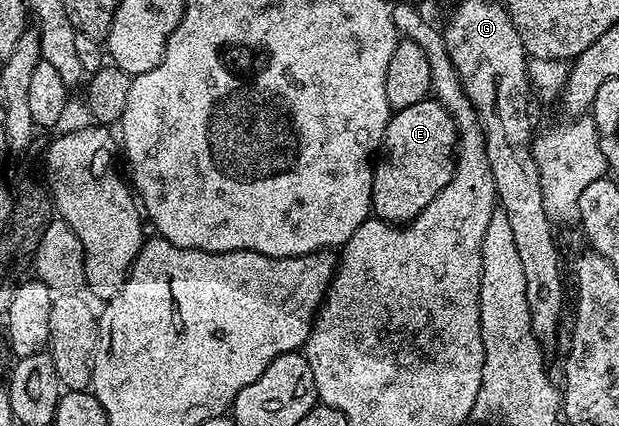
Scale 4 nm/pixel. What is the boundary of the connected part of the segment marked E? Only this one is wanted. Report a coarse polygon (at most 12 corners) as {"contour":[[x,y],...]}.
{"contour":[[433,97],[392,114],[371,210],[406,225],[455,172],[453,117]]}

